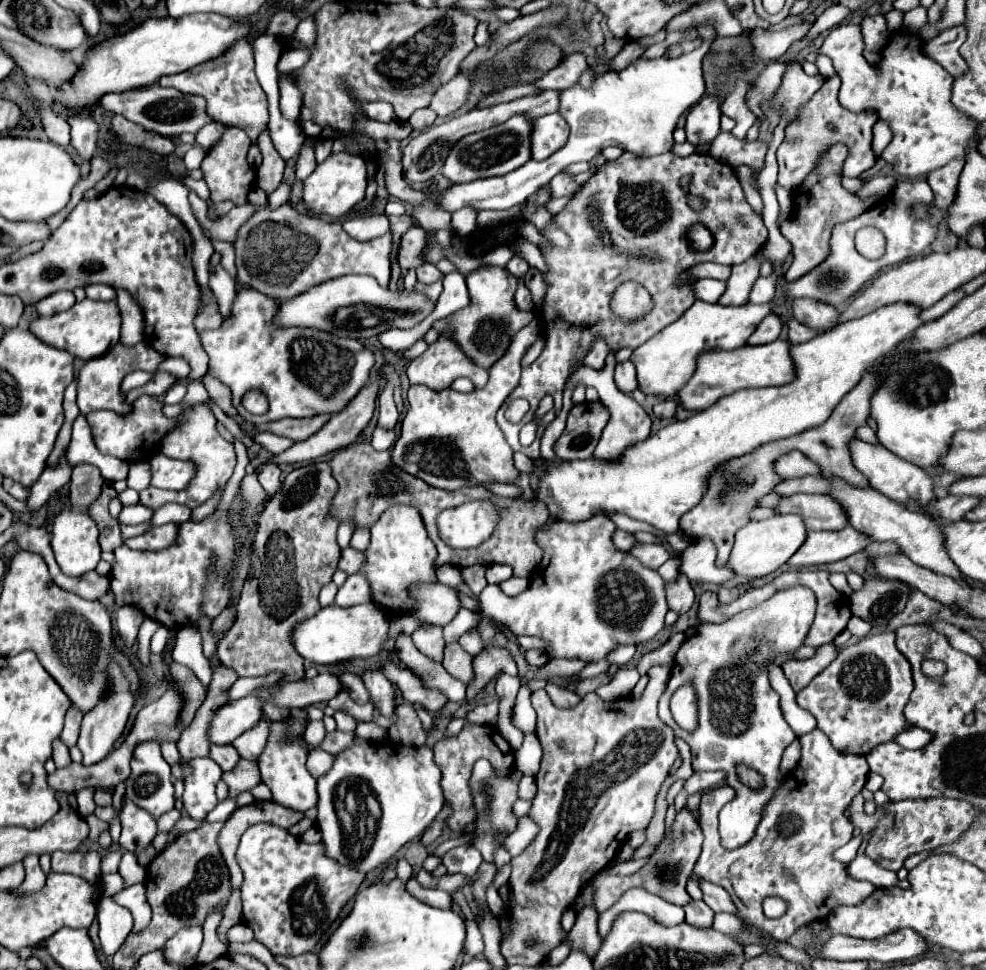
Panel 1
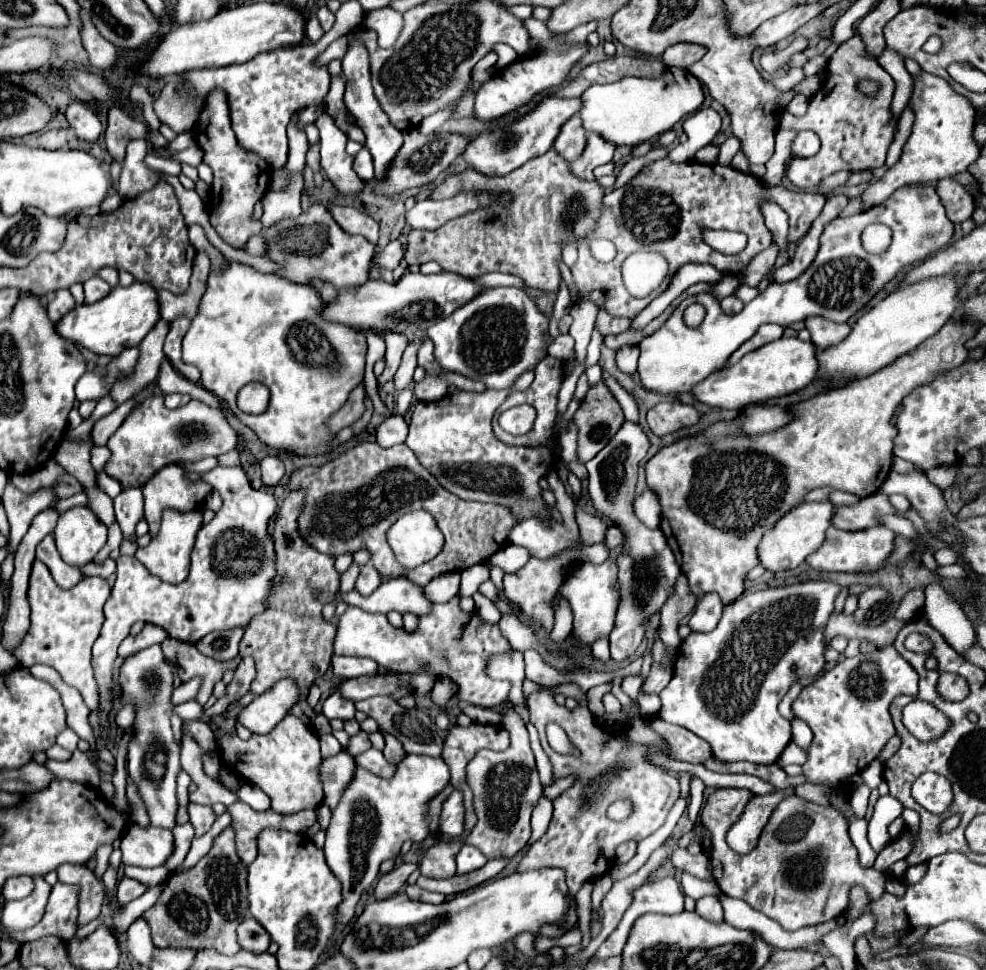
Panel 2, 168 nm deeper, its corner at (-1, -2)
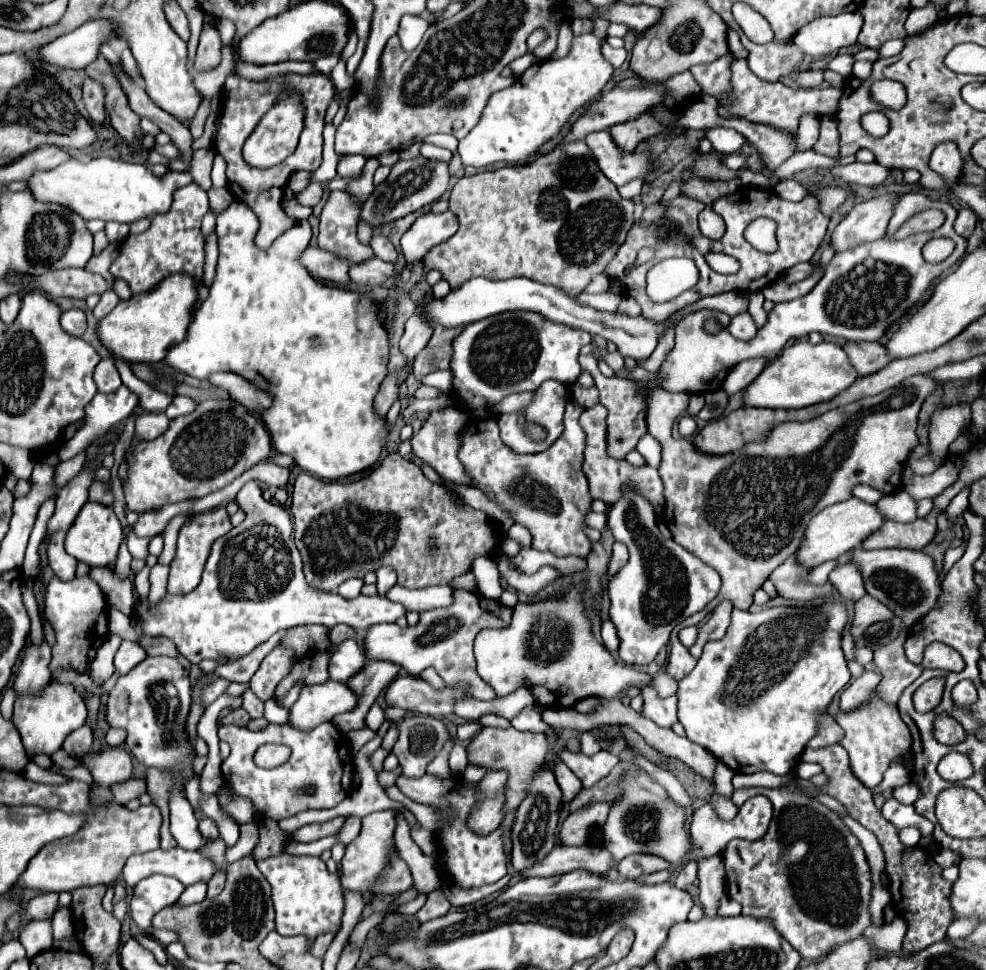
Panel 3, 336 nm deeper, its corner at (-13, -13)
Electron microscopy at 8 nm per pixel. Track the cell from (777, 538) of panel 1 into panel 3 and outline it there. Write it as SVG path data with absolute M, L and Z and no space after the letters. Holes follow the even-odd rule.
M848 498L844 502L832 504L828 508L824 508L820 514L816 514L816 518L812 518L812 524L808 524L808 534L800 546L798 552L798 562L804 568L816 568L822 562L840 558L842 554L846 554L848 550L854 550L858 546L862 546L862 542L874 534L876 530L882 528L882 524L886 522L884 514L878 510L876 504L868 504L862 502L858 498Z

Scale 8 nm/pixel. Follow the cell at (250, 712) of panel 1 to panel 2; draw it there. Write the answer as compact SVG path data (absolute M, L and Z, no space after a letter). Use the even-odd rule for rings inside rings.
M290 679L276 683L266 693L258 695L248 707L244 707L236 721L244 725L250 733L268 733L272 727L290 711L298 699L298 687Z

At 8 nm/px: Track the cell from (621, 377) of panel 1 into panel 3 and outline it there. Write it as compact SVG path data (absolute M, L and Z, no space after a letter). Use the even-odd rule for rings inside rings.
M472 278L442 300L426 298L422 308L424 308L424 316L428 320L442 324L442 326L466 326L466 324L472 324L472 322L478 322L482 318L502 314L502 312L516 312L516 310L536 312L552 322L560 322L570 328L584 330L594 336L602 336L608 342L614 342L622 356L632 356L634 360L648 358L654 352L654 348L658 346L658 340L664 336L664 332L674 326L668 318L658 322L658 320L648 320L642 314L628 316L628 314L620 314L620 312L602 312L592 306L580 304L576 296L566 294L558 286L546 286L546 284L534 282L530 278L510 278L510 280L500 280L500 282L494 282L488 278Z

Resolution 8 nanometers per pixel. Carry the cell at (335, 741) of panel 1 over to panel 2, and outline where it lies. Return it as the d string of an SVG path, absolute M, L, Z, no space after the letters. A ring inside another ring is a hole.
M360 731L358 735L350 737L350 743L348 743L348 747L346 747L346 753L350 753L352 757L356 757L356 755L364 753L364 751L368 749L368 745L370 745L370 741L368 741L368 733Z

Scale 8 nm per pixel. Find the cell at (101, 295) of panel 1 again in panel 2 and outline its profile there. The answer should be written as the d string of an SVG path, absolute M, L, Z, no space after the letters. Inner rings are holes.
M92 277L92 279L88 279L88 283L84 283L86 303L94 303L94 301L106 297L108 293L110 293L110 285L106 281L102 281L100 277Z

